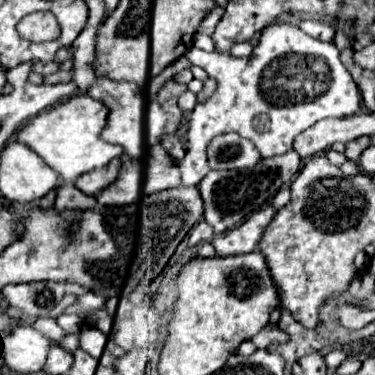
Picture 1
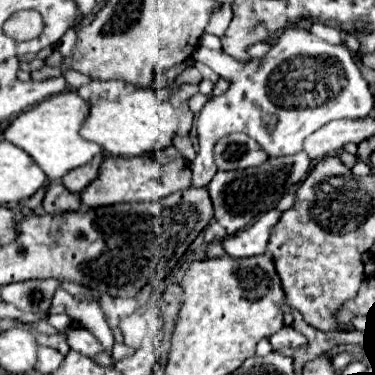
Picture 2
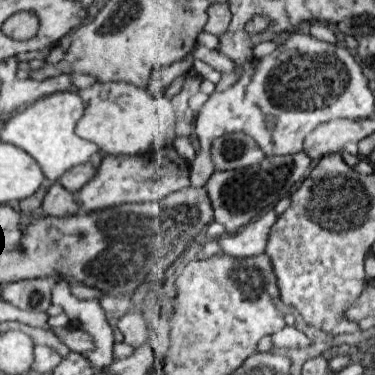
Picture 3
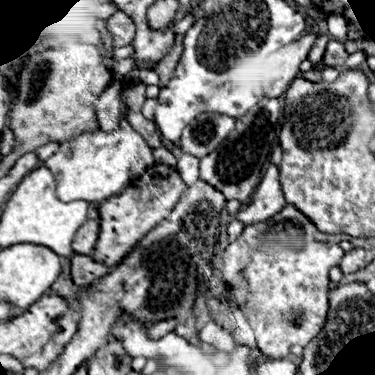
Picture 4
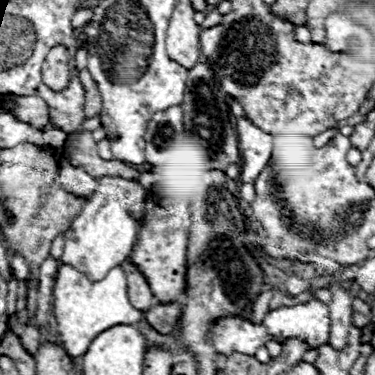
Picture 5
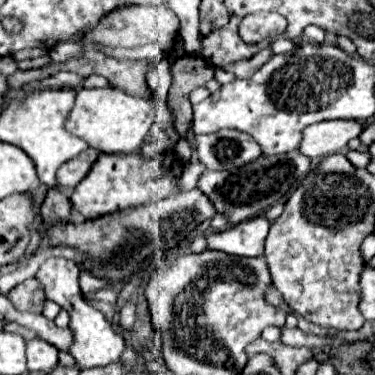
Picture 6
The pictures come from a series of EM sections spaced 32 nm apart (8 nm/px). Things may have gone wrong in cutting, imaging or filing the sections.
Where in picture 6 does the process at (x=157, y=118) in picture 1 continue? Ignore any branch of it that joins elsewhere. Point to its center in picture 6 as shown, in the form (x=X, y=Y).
(x=111, y=120)

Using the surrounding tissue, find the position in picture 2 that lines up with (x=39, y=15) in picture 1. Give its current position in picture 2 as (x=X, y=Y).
(x=24, y=13)

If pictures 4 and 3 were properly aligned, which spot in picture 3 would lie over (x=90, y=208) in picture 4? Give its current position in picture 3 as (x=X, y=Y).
(x=94, y=153)

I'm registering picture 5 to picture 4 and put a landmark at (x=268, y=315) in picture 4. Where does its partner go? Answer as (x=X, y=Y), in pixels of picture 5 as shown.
(x=331, y=233)

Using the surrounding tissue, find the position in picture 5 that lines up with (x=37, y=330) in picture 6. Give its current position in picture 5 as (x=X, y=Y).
(x=277, y=374)

